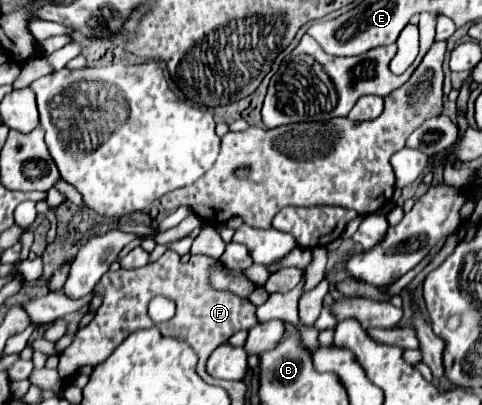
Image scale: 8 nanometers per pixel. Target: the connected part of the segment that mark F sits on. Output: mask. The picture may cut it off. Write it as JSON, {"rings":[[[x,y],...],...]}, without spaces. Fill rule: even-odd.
{"rings":[[[166,250],[160,260],[144,268],[138,268],[138,270],[120,268],[118,272],[112,272],[112,270],[106,272],[94,290],[94,294],[104,296],[102,306],[96,310],[94,320],[76,334],[74,342],[60,356],[58,374],[62,384],[70,382],[70,378],[74,378],[82,366],[96,366],[104,362],[116,350],[116,346],[120,346],[120,342],[128,338],[128,334],[136,330],[152,328],[154,324],[148,318],[146,308],[150,298],[154,296],[166,296],[176,302],[176,316],[158,326],[160,334],[172,336],[190,344],[192,350],[198,354],[200,366],[204,366],[208,356],[220,344],[228,342],[228,338],[234,332],[250,330],[252,326],[256,326],[258,320],[256,320],[254,304],[238,298],[232,292],[216,292],[210,288],[208,272],[214,262],[216,260],[210,256],[192,256],[186,264],[182,264],[176,252]]]}

